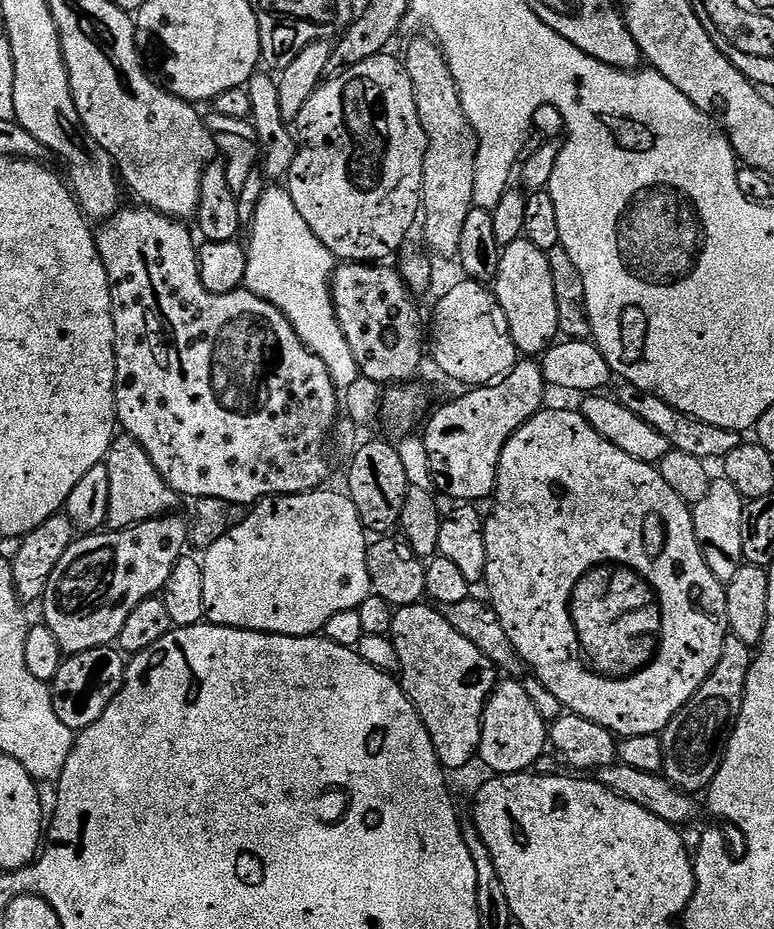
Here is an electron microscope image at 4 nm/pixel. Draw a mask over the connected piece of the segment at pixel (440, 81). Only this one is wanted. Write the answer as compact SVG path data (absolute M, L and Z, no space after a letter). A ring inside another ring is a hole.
M416 38L412 45L408 48L408 53L402 56L402 63L406 74L410 74L410 86L414 86L414 106L418 106L418 118L422 122L422 130L426 130L426 138L428 139L428 149L426 150L426 158L424 159L424 190L422 193L422 228L424 224L424 236L432 244L452 244L452 246L459 245L462 238L462 226L466 226L466 218L472 213L473 203L472 195L474 194L474 172L475 160L478 154L479 142L476 137L474 126L468 120L466 110L460 101L460 91L454 82L454 74L450 74L450 64L444 58L444 52L441 51L439 44L435 39L427 38L428 40L420 40L424 38Z

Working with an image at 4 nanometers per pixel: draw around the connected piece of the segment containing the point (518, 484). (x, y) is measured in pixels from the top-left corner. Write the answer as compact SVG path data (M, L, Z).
M545 407L537 412L527 423L521 425L506 442L501 452L500 464L497 466L494 499L491 501L491 504L493 503L492 513L487 513L484 522L486 574L483 583L488 584L489 597L487 596L487 599L490 601L492 611L495 612L497 619L500 621L502 629L505 630L510 642L513 643L517 655L530 669L531 675L539 679L542 686L546 686L550 693L554 694L554 698L558 698L558 702L561 703L564 710L567 710L571 715L586 718L590 722L608 729L613 734L619 734L621 737L655 736L663 733L664 727L670 722L670 718L674 718L674 714L678 714L678 710L682 710L682 706L686 706L686 702L699 690L702 682L706 682L706 678L714 670L714 666L718 666L718 658L722 658L722 646L724 640L730 634L728 615L726 614L726 588L721 580L714 578L710 566L706 566L706 558L702 558L698 538L694 538L692 508L685 504L682 498L678 498L678 494L674 494L674 490L670 490L670 486L666 486L666 478L662 478L659 467L655 464L638 462L638 458L630 458L630 454L618 450L618 446L614 446L614 442L606 442L606 438L602 438L602 434L598 434L598 430L594 430L594 426L590 426L590 422L586 422L583 411L567 412L564 408L547 408Z

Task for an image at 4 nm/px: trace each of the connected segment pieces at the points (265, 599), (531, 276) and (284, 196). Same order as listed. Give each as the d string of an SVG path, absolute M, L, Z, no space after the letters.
M331 487L316 488L313 492L299 492L289 496L268 496L260 501L247 513L245 520L234 526L218 542L210 546L202 556L204 565L204 581L206 594L204 595L204 614L207 623L221 624L224 628L241 628L251 632L273 632L283 636L314 636L323 633L326 622L334 618L334 614L342 614L342 610L356 610L368 596L373 595L370 570L367 569L367 556L370 536L364 527L362 518L358 518L358 506L354 506L351 496L343 491L331 492Z
M526 239L513 240L500 253L494 291L508 319L517 353L528 358L545 353L560 331L558 302L555 301L548 253Z
M268 186L257 202L253 220L250 225L246 247L246 278L244 288L253 292L258 298L270 302L294 326L298 338L310 349L330 370L330 378L338 390L347 390L354 382L362 379L358 370L358 362L354 362L354 354L350 350L350 342L346 342L346 334L342 334L342 326L338 326L338 318L332 301L332 277L338 267L338 261L319 238L306 226L306 218L298 214L298 206L294 206L294 198L290 198L287 187Z

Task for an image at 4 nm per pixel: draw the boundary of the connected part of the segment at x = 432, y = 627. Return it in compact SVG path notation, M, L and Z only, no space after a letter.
M428 602L397 607L390 635L398 650L399 683L434 742L440 767L466 767L480 751L484 707L498 683L497 667Z

